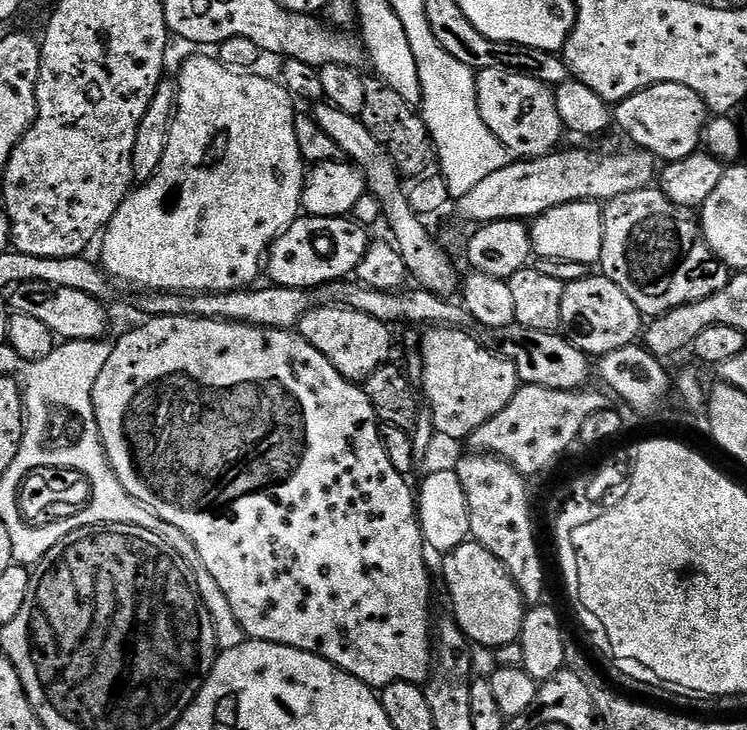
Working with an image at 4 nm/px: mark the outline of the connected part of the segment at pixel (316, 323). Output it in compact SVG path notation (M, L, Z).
M322 304L314 306L300 319L298 331L314 350L318 350L342 374L353 382L363 382L381 366L389 363L392 357L392 331L383 320L364 314L362 310L346 304Z

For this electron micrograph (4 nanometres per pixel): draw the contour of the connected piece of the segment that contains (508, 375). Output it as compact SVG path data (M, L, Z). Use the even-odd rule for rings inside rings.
M432 326L425 332L428 333L420 340L420 380L424 383L422 396L432 418L432 427L439 435L441 432L452 440L467 441L468 437L474 434L474 430L478 430L478 426L490 422L494 414L506 410L517 388L521 387L520 375L514 370L514 362L505 360L503 355L497 354L481 341L480 345L471 336L473 334L471 331Z

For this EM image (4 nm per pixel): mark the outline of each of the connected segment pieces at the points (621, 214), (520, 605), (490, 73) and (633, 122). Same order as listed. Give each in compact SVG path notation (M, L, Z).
M649 186L628 194L618 194L618 198L603 205L602 211L604 229L599 271L610 282L618 285L626 298L630 298L630 302L634 302L636 309L645 317L655 318L683 304L710 298L710 294L728 285L730 269L718 259L706 242L699 215L691 208L670 202L670 198L666 198L659 187Z
M465 542L454 550L443 553L444 584L452 599L452 612L458 627L468 635L473 645L480 644L488 650L506 646L506 642L520 639L522 622L526 611L526 601L518 590L510 570L486 550L486 546L475 542Z
M481 68L476 72L476 101L482 114L482 122L486 122L488 129L504 143L504 147L513 157L547 156L561 147L560 139L566 136L566 129L558 114L553 89L541 80L509 68Z
M655 84L635 92L614 108L615 127L620 127L636 143L633 145L664 162L681 160L701 151L709 119L710 109L703 98L681 84Z

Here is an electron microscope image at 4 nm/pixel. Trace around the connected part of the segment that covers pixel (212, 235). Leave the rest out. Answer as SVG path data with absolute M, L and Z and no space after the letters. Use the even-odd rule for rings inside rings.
M215 55L212 56L192 56L184 65L180 68L180 76L178 75L178 91L176 93L176 107L174 109L174 115L172 117L172 126L168 129L168 145L166 146L166 154L162 154L162 162L158 166L158 170L149 180L143 181L139 185L137 190L129 191L128 195L124 197L124 201L120 203L120 208L114 214L114 218L109 222L107 228L102 233L102 241L104 245L100 248L100 256L98 255L99 263L102 265L105 272L109 276L115 278L117 281L125 280L128 284L137 284L140 290L147 290L149 292L236 292L240 288L252 288L259 276L262 276L262 265L265 263L268 255L268 250L271 248L272 243L275 242L278 236L281 236L283 232L296 221L297 216L301 215L302 205L300 199L304 193L304 178L306 175L306 165L304 159L300 156L298 150L298 134L294 134L294 122L298 115L298 109L295 108L294 97L283 83L279 79L273 78L273 80L267 80L264 76L252 76L251 71L237 70L235 68L228 68L225 64L221 64L219 59Z

